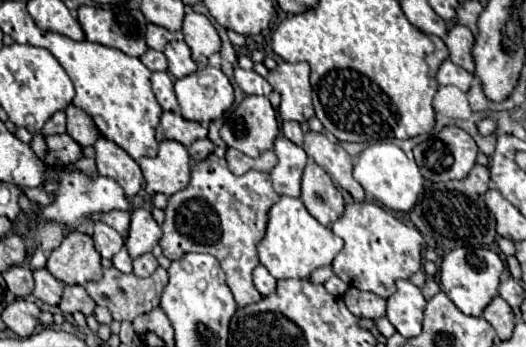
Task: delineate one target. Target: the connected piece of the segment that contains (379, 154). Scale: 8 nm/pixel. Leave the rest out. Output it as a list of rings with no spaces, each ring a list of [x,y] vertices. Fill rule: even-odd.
[[[419,135],[408,140],[393,138],[392,142],[395,144],[390,144],[390,142],[374,142],[374,144],[370,144],[368,148],[364,148],[360,152],[358,162],[354,164],[354,178],[360,182],[360,186],[368,194],[372,194],[388,210],[394,210],[394,212],[400,212],[400,210],[406,212],[406,210],[410,210],[416,204],[418,194],[422,192],[422,182],[424,182],[424,178],[422,178],[416,162],[410,160],[410,157],[413,157],[412,149],[428,138],[429,136],[427,135]],[[397,142],[402,144],[402,148],[406,154],[396,146]]]

